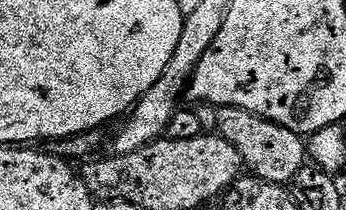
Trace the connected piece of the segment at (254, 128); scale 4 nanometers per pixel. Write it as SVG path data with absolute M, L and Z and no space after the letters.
M219 108L217 132L225 141L232 143L232 147L236 147L236 151L242 156L243 166L247 170L251 169L255 173L251 174L259 182L285 186L307 164L307 142L303 134L288 131L288 127L280 127L243 109Z

